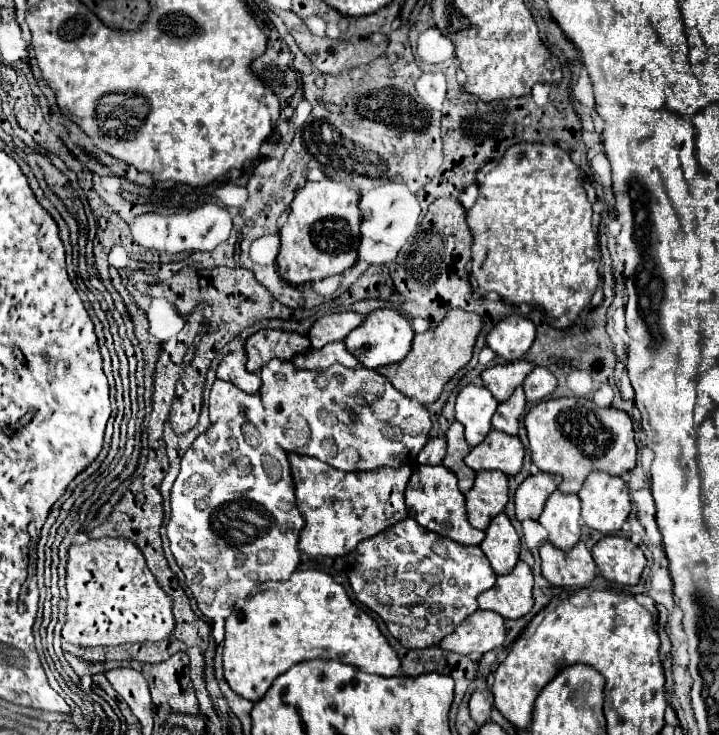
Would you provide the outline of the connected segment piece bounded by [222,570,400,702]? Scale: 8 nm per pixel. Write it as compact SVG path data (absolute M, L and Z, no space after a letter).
M320 570L294 572L284 582L262 582L252 588L250 596L234 604L232 614L226 618L222 660L224 678L238 696L250 702L262 700L276 676L284 674L290 666L312 658L336 658L338 662L354 664L360 670L378 676L394 676L400 668L398 654L378 630L378 624L348 598L346 590L340 584L336 584L328 574Z

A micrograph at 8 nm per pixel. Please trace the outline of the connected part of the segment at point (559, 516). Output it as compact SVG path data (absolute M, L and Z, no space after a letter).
M552 492L546 500L544 512L538 522L546 528L548 540L562 548L570 550L580 540L580 500L576 494Z

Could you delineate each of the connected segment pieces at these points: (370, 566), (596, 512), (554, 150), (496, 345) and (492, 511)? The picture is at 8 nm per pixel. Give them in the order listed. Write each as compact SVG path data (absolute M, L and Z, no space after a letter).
M406 518L394 524L394 528L380 532L380 536L372 536L370 540L358 544L358 548L346 556L346 564L348 580L356 600L376 612L386 622L390 634L408 650L436 646L444 636L452 634L464 618L478 610L478 594L490 590L496 582L496 574L480 546L458 544L418 526L412 518Z
M590 472L578 496L582 500L584 524L602 534L618 532L630 514L628 488L618 476Z
M520 142L520 144L514 144L506 150L504 158L500 160L500 164L486 174L484 182L480 184L480 194L478 194L478 200L474 202L474 206L468 210L468 226L472 230L472 236L474 236L474 244L472 244L472 276L478 280L480 288L484 288L486 292L498 292L502 298L514 302L514 304L532 304L532 306L538 306L546 312L546 320L550 326L554 328L568 328L574 324L574 320L578 318L578 314L590 304L590 298L598 286L598 280L600 280L600 248L598 248L598 240L596 240L596 234L594 234L594 228L592 228L592 204L588 202L586 198L586 192L584 192L584 186L582 186L582 178L580 178L580 168L572 162L570 154L564 152L560 146L552 144L552 146L546 146L546 144L530 144L530 142Z
M508 316L500 320L488 334L486 344L504 360L520 360L532 346L536 336L534 324L522 316Z
M480 470L472 490L466 494L468 522L486 530L490 520L504 510L508 502L508 478L498 470Z

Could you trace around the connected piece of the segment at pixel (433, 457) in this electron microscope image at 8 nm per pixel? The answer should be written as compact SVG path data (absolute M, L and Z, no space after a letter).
M430 438L426 446L418 454L418 464L442 464L442 458L446 454L446 440L444 438Z

